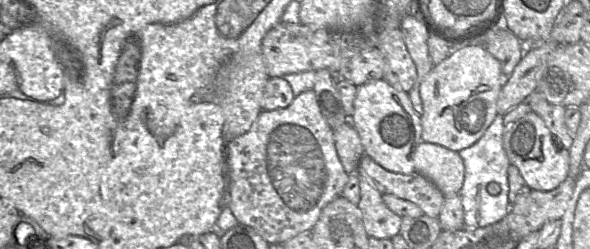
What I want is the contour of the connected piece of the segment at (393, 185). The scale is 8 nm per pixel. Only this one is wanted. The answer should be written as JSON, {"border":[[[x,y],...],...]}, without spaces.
{"border":[[[365,154],[359,160],[356,173],[358,177],[364,176],[382,195],[391,194],[400,199],[413,202],[421,208],[424,215],[438,218],[444,203],[444,195],[429,179],[421,174],[413,172],[404,175],[387,171]]]}

